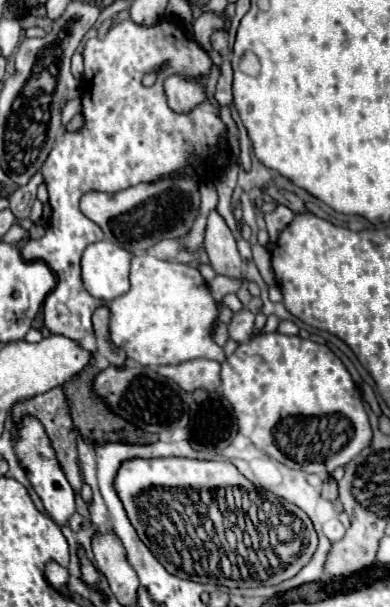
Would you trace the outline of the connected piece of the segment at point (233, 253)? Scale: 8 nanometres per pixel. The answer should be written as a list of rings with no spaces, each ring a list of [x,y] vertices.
[[[212,211],[206,225],[206,239],[204,249],[208,253],[210,265],[218,275],[240,279],[242,277],[242,257],[236,249],[236,241],[226,227],[224,219],[218,215],[218,211]]]

